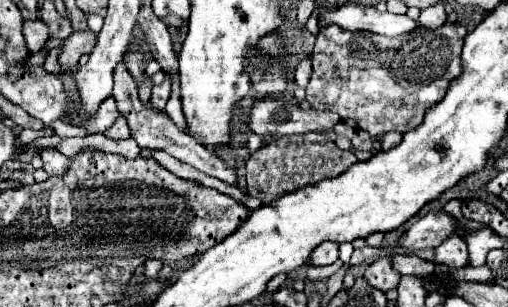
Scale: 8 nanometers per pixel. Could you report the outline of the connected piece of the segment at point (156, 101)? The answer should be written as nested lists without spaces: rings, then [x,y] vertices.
[[[164,79],[162,85],[154,85],[154,87],[152,87],[152,105],[154,105],[156,109],[164,111],[168,99],[170,99],[170,81]]]

